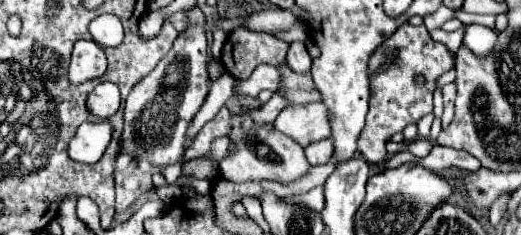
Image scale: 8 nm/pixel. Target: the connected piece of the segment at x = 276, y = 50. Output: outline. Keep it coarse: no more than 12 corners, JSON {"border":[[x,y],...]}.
{"border":[[238,26],[220,58],[238,80],[286,60],[284,40]]}

